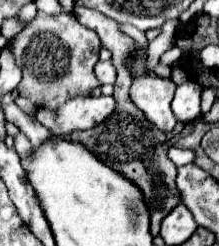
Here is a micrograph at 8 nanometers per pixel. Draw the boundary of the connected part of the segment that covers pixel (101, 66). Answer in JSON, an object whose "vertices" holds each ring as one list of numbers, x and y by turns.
{"vertices":[[99,61,95,65,95,75,101,83,115,83,117,77,117,69,113,65,113,61]]}

